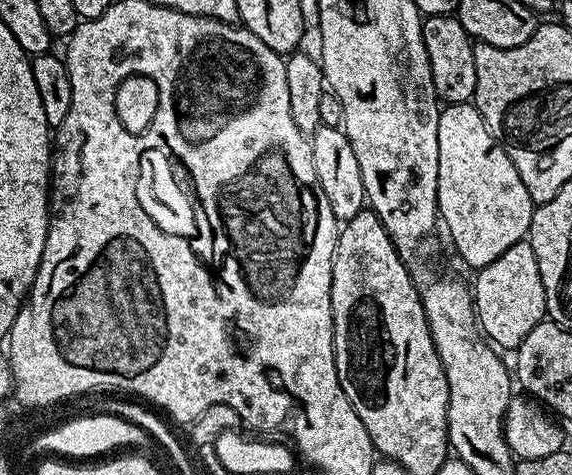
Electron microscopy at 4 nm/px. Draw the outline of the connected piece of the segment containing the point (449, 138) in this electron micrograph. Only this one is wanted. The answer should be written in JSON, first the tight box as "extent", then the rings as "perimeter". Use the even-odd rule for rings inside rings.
{"extent":[438,102,535,269],"perimeter":[[[473,102],[445,104],[438,112],[438,213],[459,257],[473,269],[496,261],[504,249],[512,249],[512,245],[529,236],[535,206],[528,189],[524,189],[524,181],[520,181],[520,173],[516,173],[516,165],[512,165],[506,150],[484,125],[484,117],[480,117]]]}

